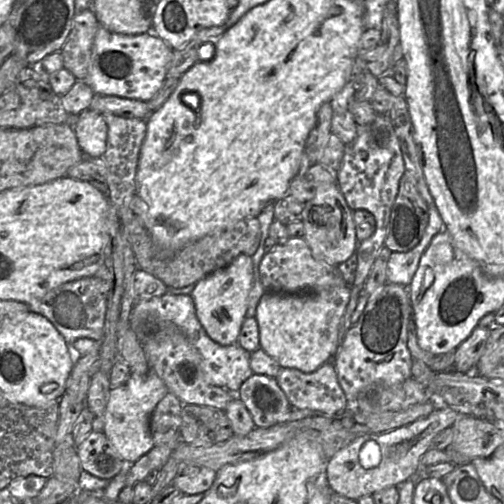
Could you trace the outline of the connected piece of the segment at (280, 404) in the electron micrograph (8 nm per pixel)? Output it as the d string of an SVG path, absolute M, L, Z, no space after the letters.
M253 373L242 383L236 396L244 403L258 428L269 428L288 419L290 404L275 378Z

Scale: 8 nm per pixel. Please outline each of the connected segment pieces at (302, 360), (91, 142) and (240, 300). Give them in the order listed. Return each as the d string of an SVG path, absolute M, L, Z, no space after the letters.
M337 286L317 293L273 293L266 292L259 300L255 319L259 329L259 347L280 367L294 368L311 373L332 360L339 347L339 327L350 300L350 286Z
M85 110L78 114L74 133L79 147L86 158L102 157L107 145L107 124L103 116L93 110Z
M239 255L225 268L199 280L191 292L196 316L207 335L222 346L236 344L246 318L248 296L253 285L252 258Z

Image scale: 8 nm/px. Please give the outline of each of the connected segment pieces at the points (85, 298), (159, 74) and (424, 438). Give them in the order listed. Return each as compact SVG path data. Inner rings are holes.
M84 277L63 283L52 289L41 298L28 303L29 310L46 317L64 337L69 345L73 364L82 356L74 348L73 343L79 338L89 338L101 342L104 337L105 315L107 309L107 293L110 285L97 277Z
M100 26L94 38L89 74L83 81L96 95L149 102L164 84L173 53L174 50L152 32L124 35Z
M447 406L435 409L425 418L381 434L360 435L328 460L325 474L330 490L357 501L385 488L396 486L417 471L421 456L430 448L433 438L451 427L458 412Z

